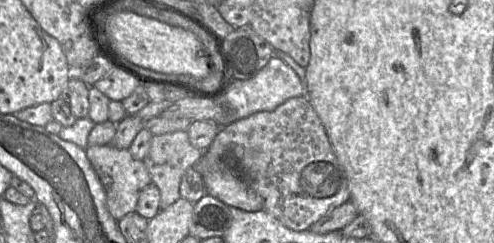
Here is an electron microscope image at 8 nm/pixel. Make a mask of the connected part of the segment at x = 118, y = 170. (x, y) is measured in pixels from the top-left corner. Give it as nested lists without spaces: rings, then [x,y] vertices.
[[[111,144],[92,145],[86,155],[106,192],[107,209],[117,221],[135,211],[140,192],[152,183],[150,174],[143,162],[133,158],[128,149],[119,149]]]

